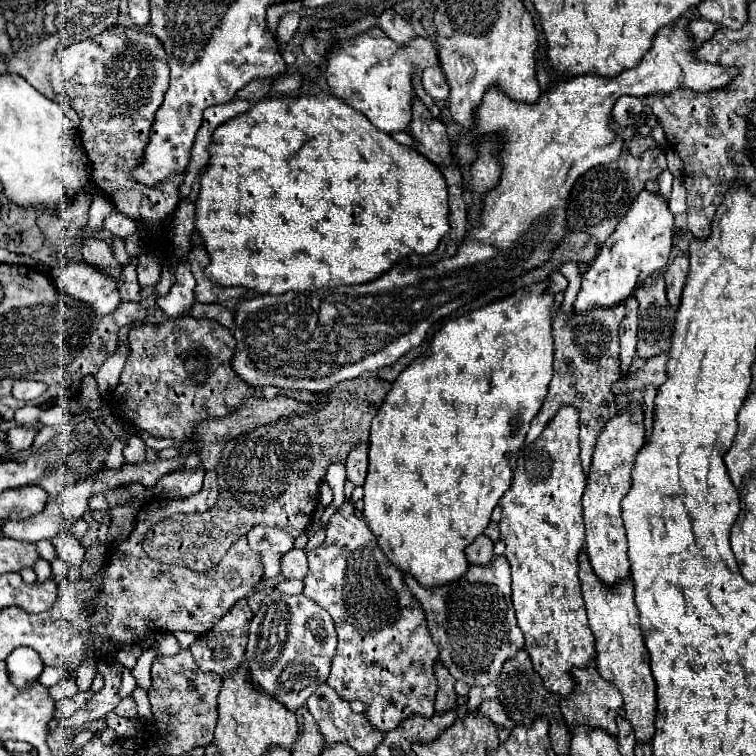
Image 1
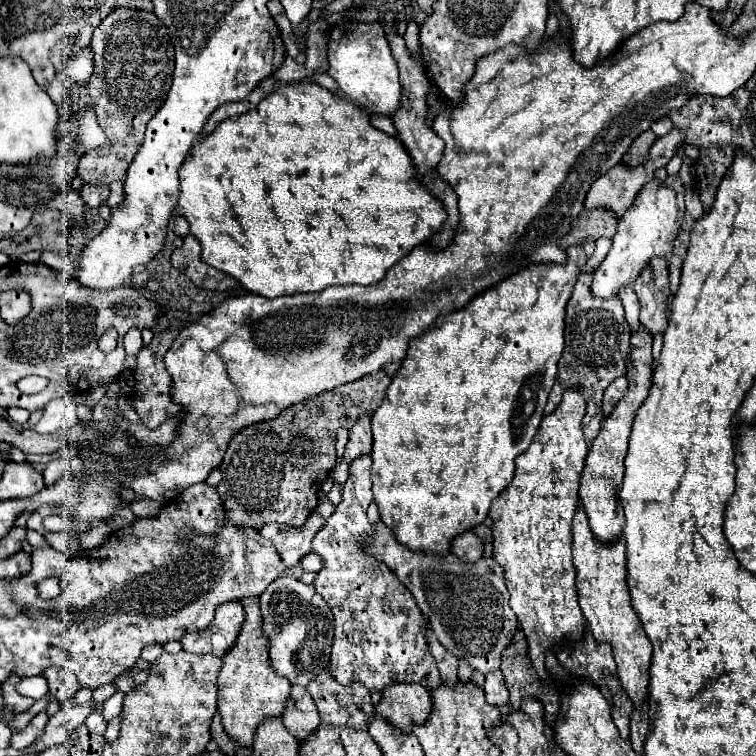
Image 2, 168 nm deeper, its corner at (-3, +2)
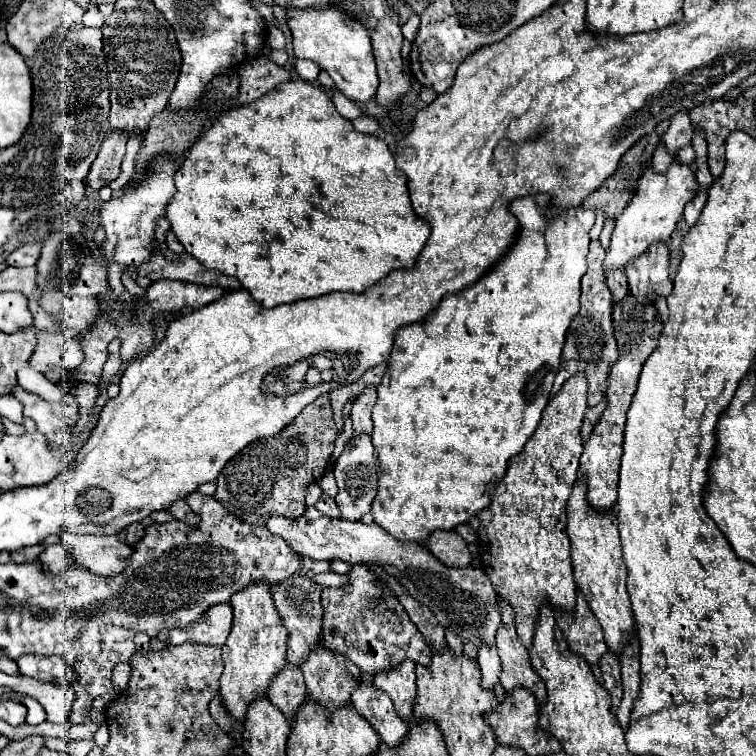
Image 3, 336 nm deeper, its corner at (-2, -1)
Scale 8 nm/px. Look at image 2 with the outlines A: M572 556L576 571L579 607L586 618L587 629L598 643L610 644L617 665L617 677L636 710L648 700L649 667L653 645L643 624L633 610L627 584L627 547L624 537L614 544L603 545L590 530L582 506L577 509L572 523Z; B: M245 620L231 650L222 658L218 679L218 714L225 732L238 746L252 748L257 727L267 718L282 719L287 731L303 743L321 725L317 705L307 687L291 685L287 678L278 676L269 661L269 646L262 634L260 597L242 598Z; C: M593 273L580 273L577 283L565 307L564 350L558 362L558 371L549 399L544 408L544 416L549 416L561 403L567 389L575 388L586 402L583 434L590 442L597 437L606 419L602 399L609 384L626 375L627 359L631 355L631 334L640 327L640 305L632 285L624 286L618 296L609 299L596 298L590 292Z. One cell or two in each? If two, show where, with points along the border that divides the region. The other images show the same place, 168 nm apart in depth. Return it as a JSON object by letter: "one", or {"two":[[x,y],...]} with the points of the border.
{"A":"one","B":{"two":[[292,685],[286,702],[282,718]]},"C":{"two":[[618,295],[622,304],[625,321],[632,332]]}}

